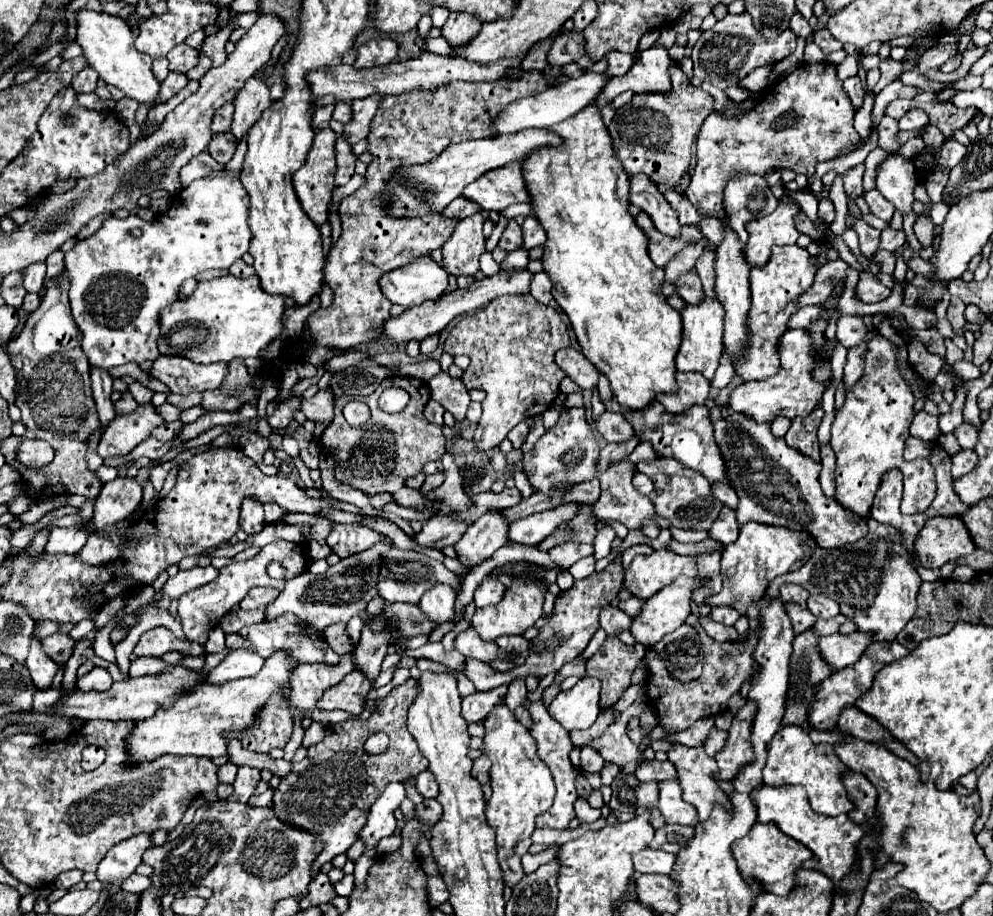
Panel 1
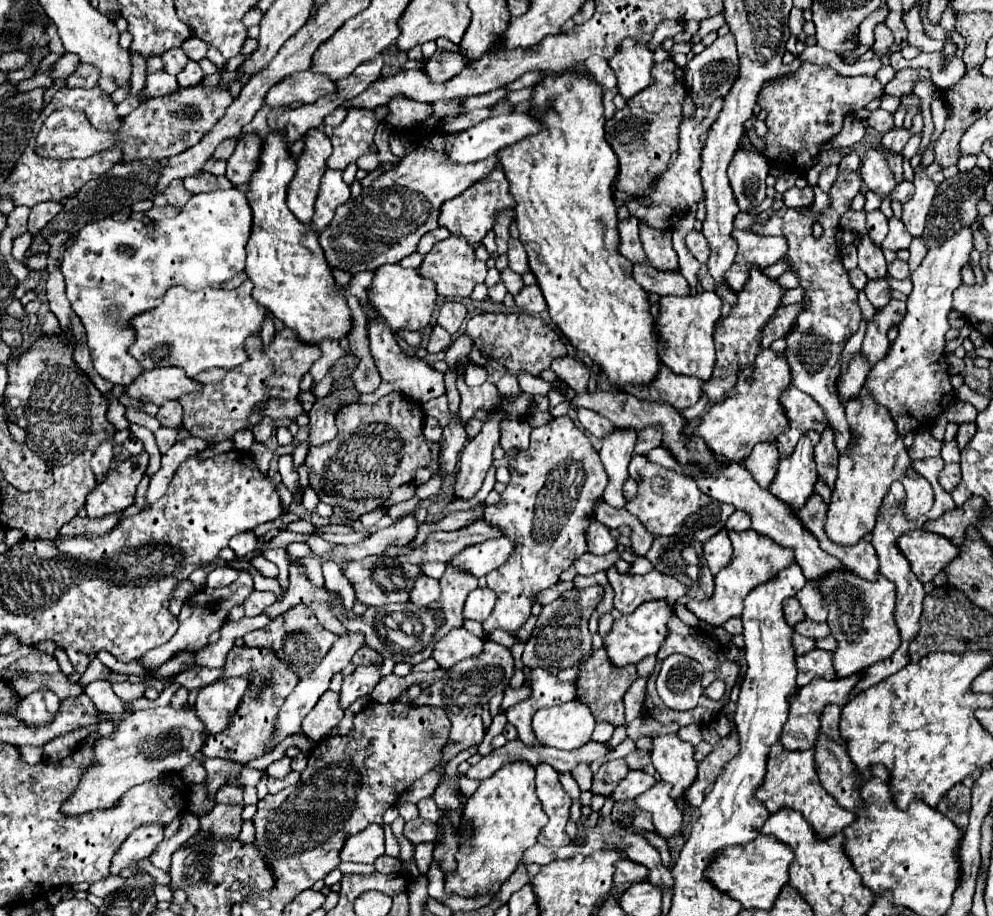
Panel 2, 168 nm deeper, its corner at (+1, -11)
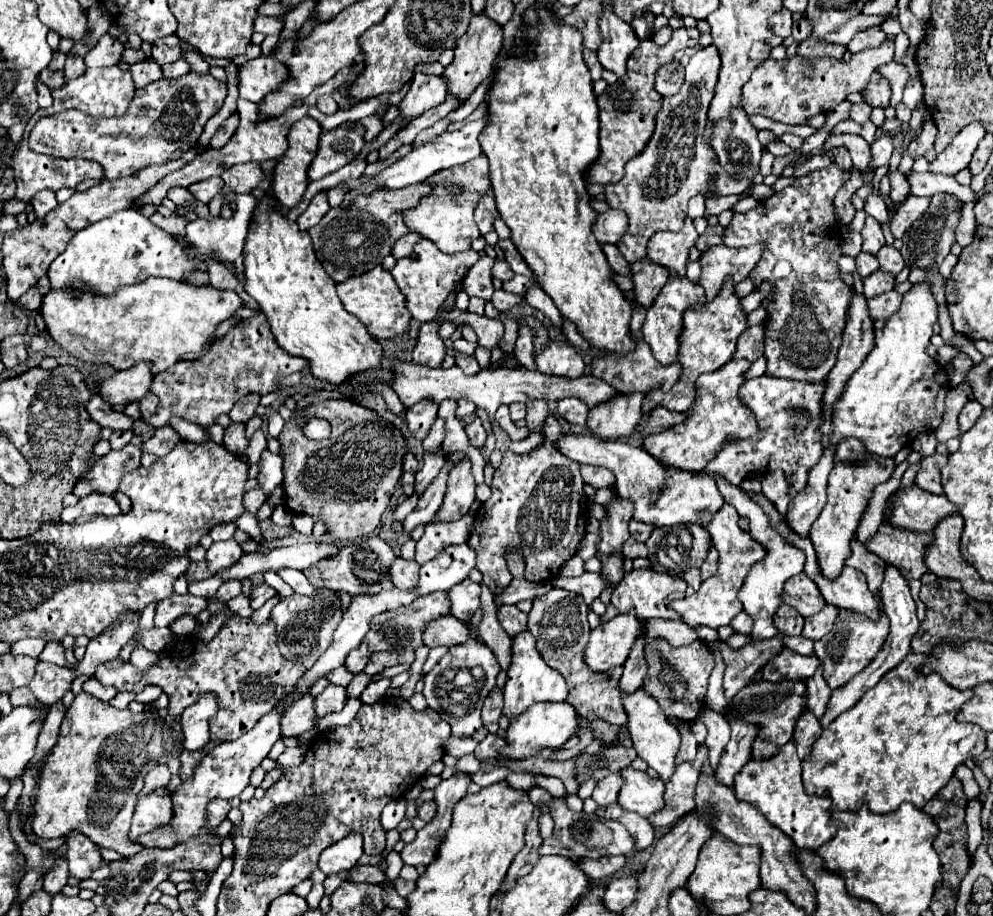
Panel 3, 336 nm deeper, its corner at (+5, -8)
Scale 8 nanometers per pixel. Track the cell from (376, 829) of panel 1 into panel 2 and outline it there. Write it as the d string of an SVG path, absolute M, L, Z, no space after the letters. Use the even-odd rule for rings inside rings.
M370 824L366 830L350 836L340 852L340 858L346 862L374 864L378 856L384 854L384 830L380 824Z

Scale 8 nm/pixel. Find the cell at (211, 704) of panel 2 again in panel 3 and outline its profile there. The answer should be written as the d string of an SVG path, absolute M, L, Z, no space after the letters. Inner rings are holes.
M202 695L194 705L186 707L180 715L180 725L184 733L184 749L198 751L210 741L208 721L216 713L218 703L214 695Z

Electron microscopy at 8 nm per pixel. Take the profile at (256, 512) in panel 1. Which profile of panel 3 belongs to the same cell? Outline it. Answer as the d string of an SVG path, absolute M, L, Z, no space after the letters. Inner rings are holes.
M234 539L212 543L212 547L206 551L208 571L216 575L216 571L230 567L232 563L238 563L240 557L242 557L242 549L240 549L240 543L236 543Z

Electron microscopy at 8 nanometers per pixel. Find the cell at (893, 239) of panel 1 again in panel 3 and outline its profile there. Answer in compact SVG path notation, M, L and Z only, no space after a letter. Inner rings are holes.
M910 195L910 197L898 207L896 215L894 215L892 221L890 221L890 229L892 229L894 237L900 239L900 237L906 233L906 229L908 229L916 219L920 219L920 213L926 213L926 211L928 211L928 207L930 207L930 197L914 197L914 195Z

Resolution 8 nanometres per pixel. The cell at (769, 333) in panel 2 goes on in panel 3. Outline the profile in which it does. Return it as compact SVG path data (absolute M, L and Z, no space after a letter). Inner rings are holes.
M764 325L750 327L740 335L740 343L736 345L736 359L748 359L756 361L764 353Z

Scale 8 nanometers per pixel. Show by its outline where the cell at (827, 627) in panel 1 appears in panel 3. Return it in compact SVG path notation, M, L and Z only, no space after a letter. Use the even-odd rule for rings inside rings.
M780 635L766 639L766 641L750 641L742 649L730 649L726 643L720 645L726 671L724 671L724 695L730 701L744 685L750 683L752 675L768 661L772 659L778 651L782 649ZM762 655L762 661L760 661Z

